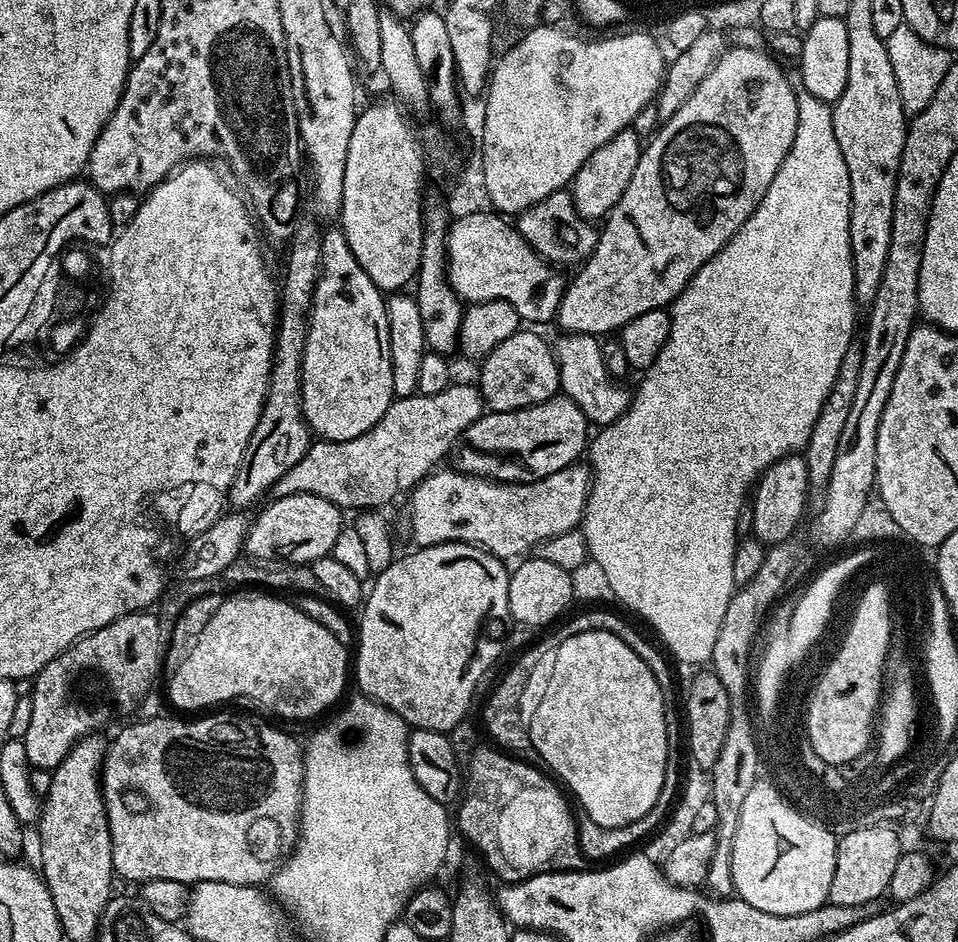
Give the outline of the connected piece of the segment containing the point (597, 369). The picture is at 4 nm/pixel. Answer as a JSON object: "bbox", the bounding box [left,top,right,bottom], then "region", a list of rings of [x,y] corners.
{"bbox":[554,332,629,426],"region":[[[581,332],[560,334],[556,344],[554,340],[554,355],[560,375],[560,392],[576,403],[578,410],[582,410],[589,422],[596,426],[613,424],[626,411],[629,393],[624,393],[616,385],[619,383],[616,383],[602,366],[602,350],[597,337],[587,336]]]}

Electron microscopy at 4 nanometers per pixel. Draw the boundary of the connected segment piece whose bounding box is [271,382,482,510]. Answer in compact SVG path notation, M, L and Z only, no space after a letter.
M454 382L442 394L433 396L402 396L393 399L392 405L382 414L382 418L368 432L358 434L358 438L349 440L321 440L309 443L306 454L271 490L273 497L290 494L318 494L318 498L326 498L334 502L342 510L380 510L395 498L399 492L407 493L416 487L425 476L437 467L440 459L451 453L455 443L464 435L479 416L482 415L482 401L479 387Z

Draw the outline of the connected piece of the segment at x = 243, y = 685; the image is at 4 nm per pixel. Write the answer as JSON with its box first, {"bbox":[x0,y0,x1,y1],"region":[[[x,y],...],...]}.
{"bbox":[168,590,350,720],"region":[[[248,590],[245,592],[248,592],[245,594],[245,596],[229,595],[227,598],[224,598],[224,599],[229,598],[229,600],[222,601],[221,604],[218,605],[217,608],[213,610],[212,617],[210,617],[209,620],[206,621],[205,624],[201,626],[200,633],[197,634],[196,641],[194,641],[192,644],[192,649],[190,649],[189,652],[185,654],[184,661],[182,661],[181,664],[178,665],[177,668],[173,670],[172,677],[170,677],[168,680],[168,700],[169,700],[169,702],[172,703],[174,707],[181,708],[181,710],[184,711],[181,713],[196,714],[196,713],[199,713],[201,710],[211,709],[211,708],[208,708],[211,706],[211,704],[224,704],[227,702],[227,700],[240,700],[240,699],[253,700],[254,703],[261,704],[262,707],[269,708],[270,711],[277,712],[278,715],[285,716],[285,718],[288,720],[308,720],[311,718],[311,716],[316,716],[319,714],[319,712],[326,711],[327,708],[330,707],[331,704],[334,703],[335,700],[338,699],[339,696],[343,694],[344,683],[346,683],[347,680],[349,683],[349,680],[350,680],[350,652],[349,652],[349,649],[342,642],[338,642],[338,638],[334,638],[334,634],[330,634],[330,630],[326,630],[326,626],[318,626],[318,622],[314,622],[314,618],[306,618],[306,614],[302,614],[302,610],[300,609],[300,607],[298,607],[295,603],[293,603],[293,601],[291,604],[291,602],[288,600],[279,600],[279,598],[276,597],[279,595],[269,594],[267,591],[264,591],[264,590]]]}

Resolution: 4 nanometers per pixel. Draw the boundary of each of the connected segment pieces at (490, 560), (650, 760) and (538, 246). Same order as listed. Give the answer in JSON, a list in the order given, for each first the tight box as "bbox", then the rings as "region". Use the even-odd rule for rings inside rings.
[{"bbox":[354,542,509,734],"region":[[[450,542],[449,544],[435,544],[429,548],[417,547],[416,552],[409,556],[397,555],[386,570],[375,573],[370,587],[366,592],[366,599],[362,604],[362,611],[358,620],[358,643],[354,648],[354,684],[361,688],[363,695],[369,700],[376,701],[377,704],[385,704],[391,712],[401,716],[413,729],[425,728],[448,734],[460,720],[469,715],[468,707],[472,704],[472,695],[476,692],[476,687],[480,684],[480,675],[488,668],[488,663],[499,654],[504,648],[504,639],[508,636],[508,577],[509,569],[504,569],[505,561],[498,556],[490,555],[485,548],[477,548],[474,544],[459,544]]]},{"bbox":[527,628,670,829],"region":[[[594,628],[586,633],[569,636],[567,644],[564,644],[564,648],[561,648],[560,657],[556,661],[552,684],[548,687],[548,695],[542,697],[542,700],[538,703],[538,708],[534,710],[527,721],[528,734],[531,745],[542,756],[544,764],[553,768],[551,771],[563,781],[566,788],[566,783],[568,783],[569,789],[567,788],[567,791],[571,793],[574,800],[574,795],[576,795],[576,800],[581,804],[579,807],[582,811],[588,814],[594,823],[603,829],[624,827],[636,819],[641,819],[658,802],[659,792],[663,788],[663,778],[667,772],[667,760],[670,751],[667,740],[668,725],[664,717],[666,709],[664,700],[666,700],[666,693],[658,686],[656,676],[650,670],[650,666],[646,666],[646,662],[642,662],[642,658],[638,658],[638,654],[634,654],[634,650],[630,650],[630,646],[626,646],[626,642],[622,642],[622,638],[618,638],[602,629]]]},{"bbox":[516,189,598,264],"region":[[[560,189],[540,203],[522,212],[516,227],[527,242],[550,264],[576,264],[588,259],[596,248],[598,228],[591,219],[580,215],[571,191]]]}]

